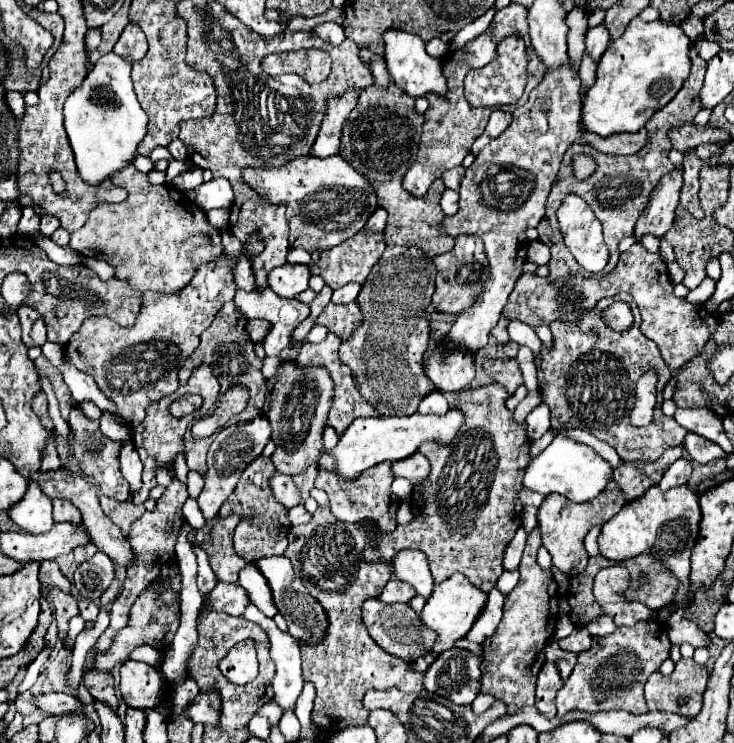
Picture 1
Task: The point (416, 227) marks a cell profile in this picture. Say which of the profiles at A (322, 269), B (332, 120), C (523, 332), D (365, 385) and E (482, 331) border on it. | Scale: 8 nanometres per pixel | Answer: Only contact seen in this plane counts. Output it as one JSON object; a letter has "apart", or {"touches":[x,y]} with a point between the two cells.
{"A":{"touches":[385,223]},"B":{"touches":[343,125]},"C":"apart","D":{"touches":[411,246]},"E":{"touches":[444,231]}}

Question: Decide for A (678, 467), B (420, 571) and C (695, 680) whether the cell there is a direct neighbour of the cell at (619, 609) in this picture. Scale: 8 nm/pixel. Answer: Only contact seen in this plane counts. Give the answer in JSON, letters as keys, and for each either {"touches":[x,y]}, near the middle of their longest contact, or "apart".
{"A":"apart","B":"apart","C":"apart"}

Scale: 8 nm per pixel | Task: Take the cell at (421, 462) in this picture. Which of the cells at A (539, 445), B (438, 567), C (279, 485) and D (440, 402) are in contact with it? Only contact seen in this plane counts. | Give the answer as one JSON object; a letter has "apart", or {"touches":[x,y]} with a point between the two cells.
{"A":"apart","B":{"touches":[429,466]},"C":"apart","D":"apart"}

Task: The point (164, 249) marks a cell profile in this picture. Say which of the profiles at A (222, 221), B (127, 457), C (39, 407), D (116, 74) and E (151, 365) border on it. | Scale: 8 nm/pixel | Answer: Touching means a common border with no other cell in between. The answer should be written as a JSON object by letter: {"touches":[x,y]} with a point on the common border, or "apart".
{"A":{"touches":[210,223]},"B":"apart","C":"apart","D":{"touches":[120,171]},"E":{"touches":[185,285]}}

